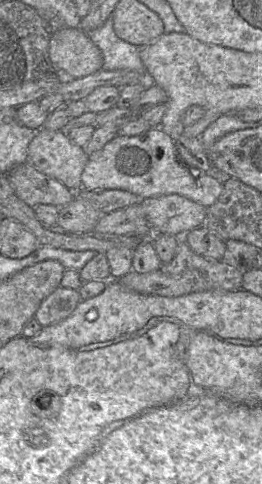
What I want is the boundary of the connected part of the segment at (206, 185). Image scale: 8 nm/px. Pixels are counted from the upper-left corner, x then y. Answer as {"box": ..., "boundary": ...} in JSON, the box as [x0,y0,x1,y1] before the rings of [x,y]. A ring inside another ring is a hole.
{"box":[81,127,223,208],"boundary":[[[152,127],[137,136],[117,135],[101,150],[88,156],[81,186],[88,191],[125,190],[140,199],[178,194],[205,208],[213,205],[223,191],[223,185],[210,174],[191,169],[181,162],[174,144],[174,133],[166,133],[161,127]]]}

